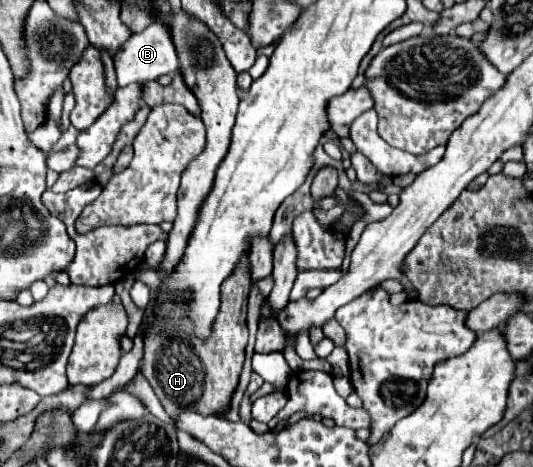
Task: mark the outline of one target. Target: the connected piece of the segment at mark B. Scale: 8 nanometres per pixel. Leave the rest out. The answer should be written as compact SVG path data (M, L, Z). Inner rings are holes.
M148 25L144 31L132 35L124 43L120 53L116 53L114 59L116 59L114 67L118 75L118 87L126 87L130 83L148 83L162 75L174 75L178 71L178 59L176 59L174 45L170 41L166 27L162 25Z

